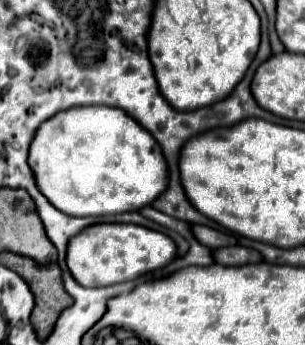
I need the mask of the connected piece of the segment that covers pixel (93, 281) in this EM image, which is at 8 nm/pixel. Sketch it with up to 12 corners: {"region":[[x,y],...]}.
{"region":[[95,224],[69,242],[81,286],[165,268],[177,244],[137,224]]}

